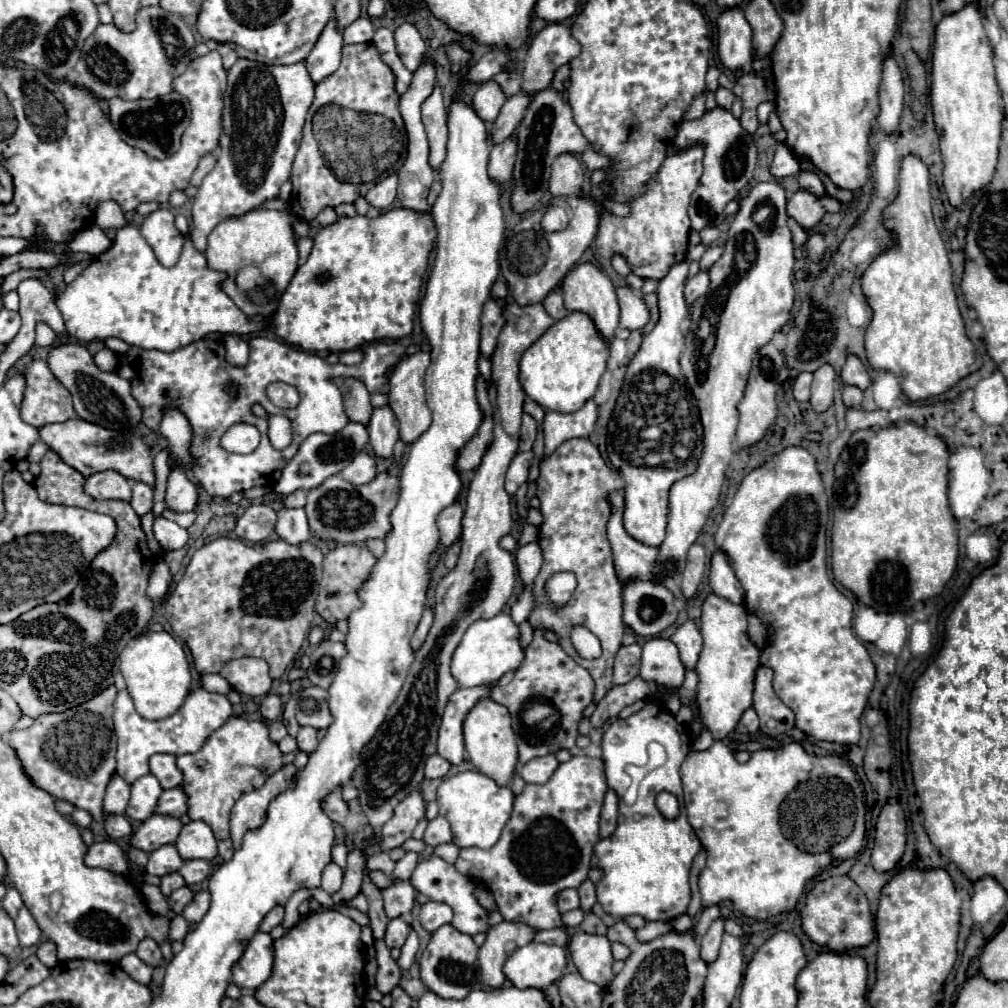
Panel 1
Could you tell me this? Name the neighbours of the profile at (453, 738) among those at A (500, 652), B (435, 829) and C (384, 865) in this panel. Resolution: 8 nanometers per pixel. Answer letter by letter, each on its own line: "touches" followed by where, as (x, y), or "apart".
A: touches (475, 686)
B: apart
C: apart

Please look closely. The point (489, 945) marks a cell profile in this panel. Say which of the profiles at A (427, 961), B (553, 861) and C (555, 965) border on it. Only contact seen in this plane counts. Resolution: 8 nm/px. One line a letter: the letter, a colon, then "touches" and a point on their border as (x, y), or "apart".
A: touches (477, 961)
B: touches (523, 922)
C: touches (509, 956)

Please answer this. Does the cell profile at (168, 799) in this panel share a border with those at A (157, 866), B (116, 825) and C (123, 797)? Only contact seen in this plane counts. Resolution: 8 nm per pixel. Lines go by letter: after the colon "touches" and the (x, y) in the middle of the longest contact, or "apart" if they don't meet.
A: apart
B: apart
C: apart

